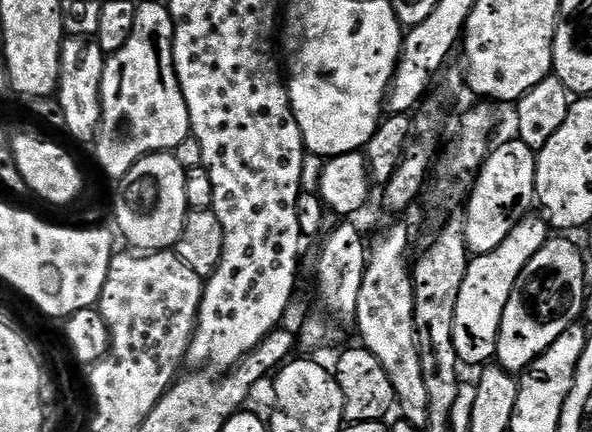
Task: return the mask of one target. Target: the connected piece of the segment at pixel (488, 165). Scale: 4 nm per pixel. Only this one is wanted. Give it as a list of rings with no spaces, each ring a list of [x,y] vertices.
[[[520,139],[505,141],[494,148],[483,162],[477,181],[463,206],[465,212],[465,242],[470,254],[490,253],[511,235],[513,228],[530,216],[537,199],[535,171],[537,153]]]

